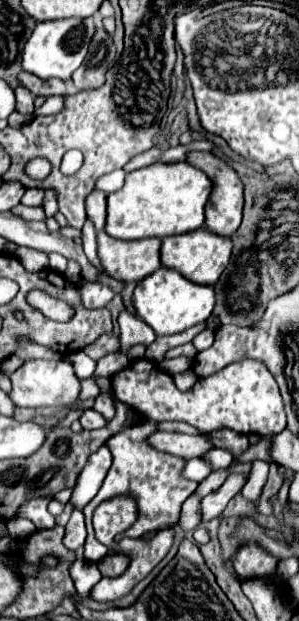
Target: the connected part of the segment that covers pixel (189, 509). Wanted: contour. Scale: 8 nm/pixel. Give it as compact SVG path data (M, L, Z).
M190 496L184 504L182 504L182 512L180 512L180 528L182 530L194 530L200 526L200 516L198 516L198 504L200 504L200 498L196 496Z

